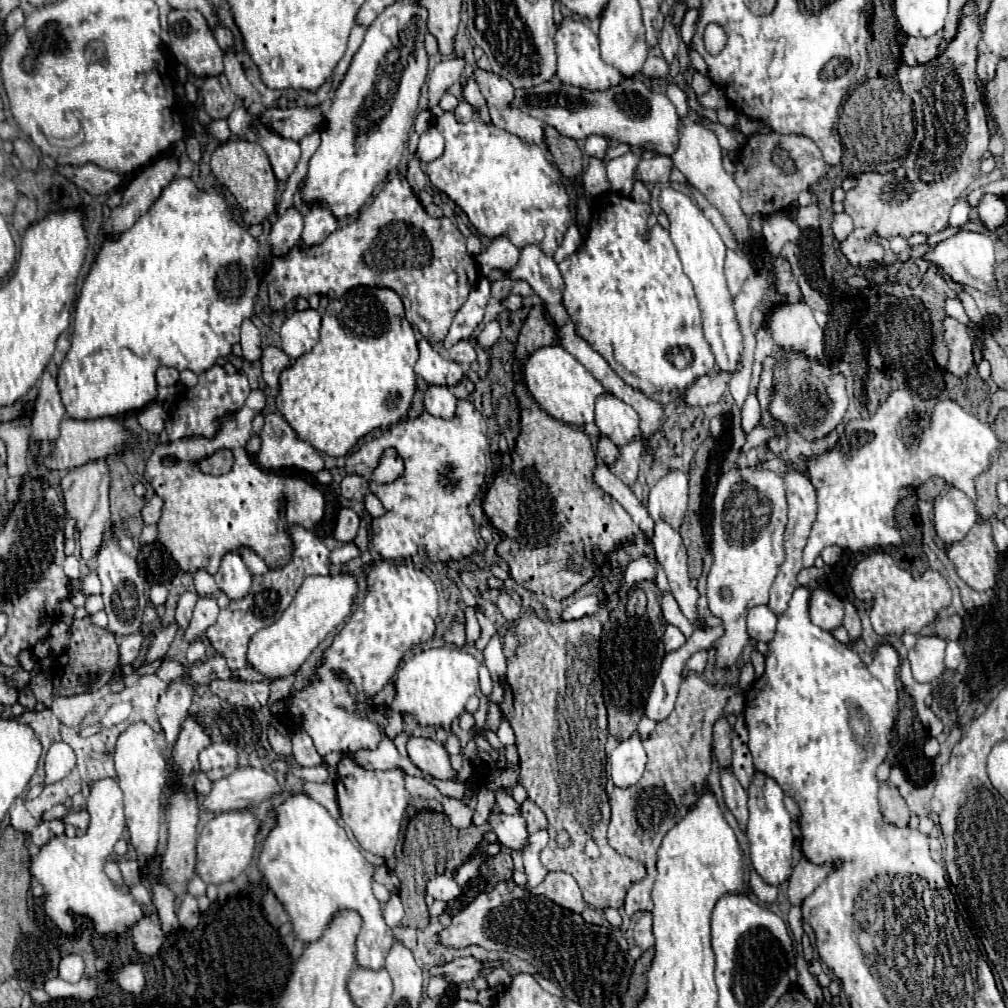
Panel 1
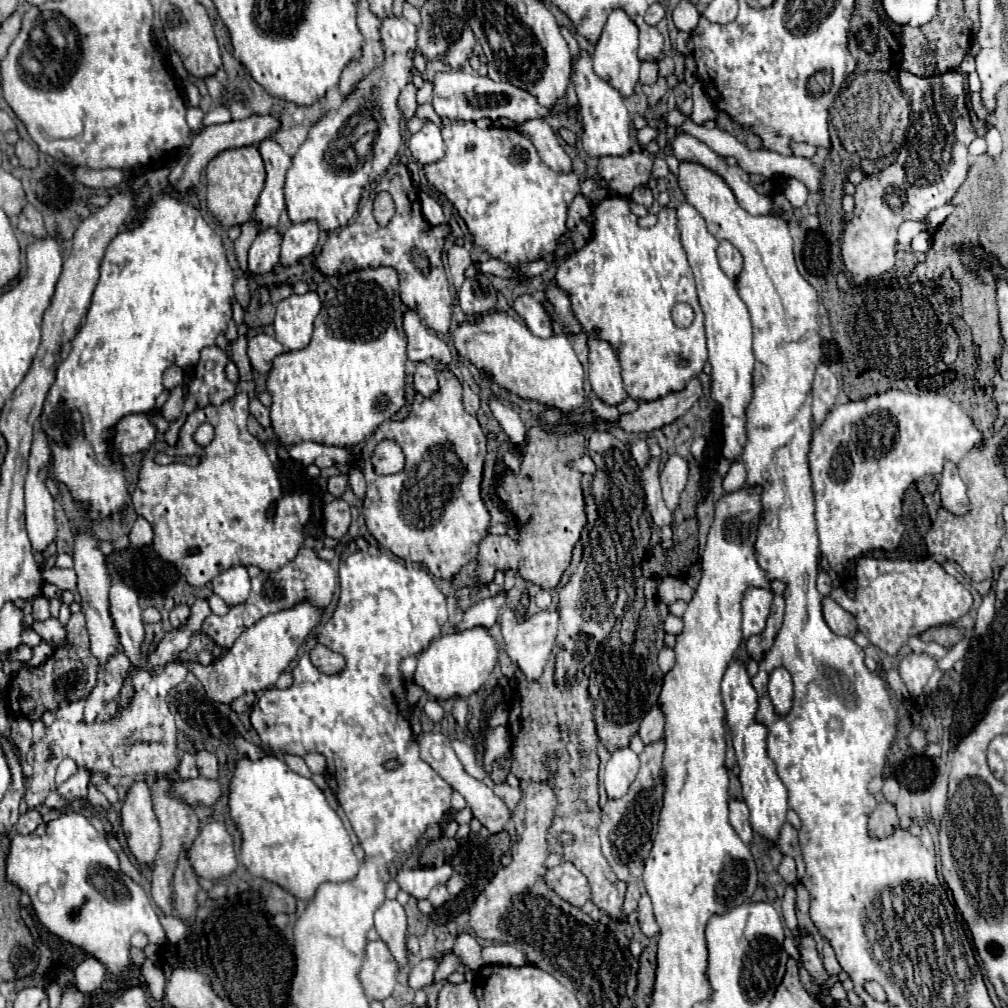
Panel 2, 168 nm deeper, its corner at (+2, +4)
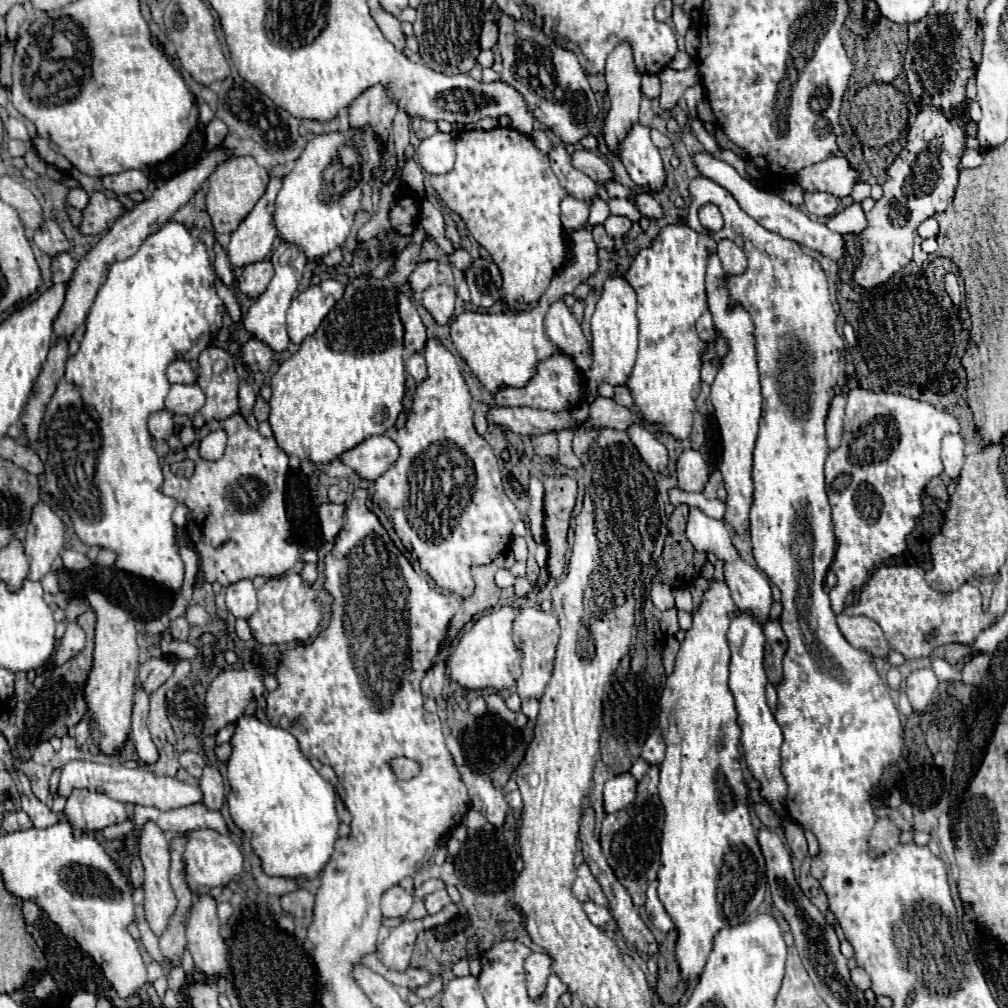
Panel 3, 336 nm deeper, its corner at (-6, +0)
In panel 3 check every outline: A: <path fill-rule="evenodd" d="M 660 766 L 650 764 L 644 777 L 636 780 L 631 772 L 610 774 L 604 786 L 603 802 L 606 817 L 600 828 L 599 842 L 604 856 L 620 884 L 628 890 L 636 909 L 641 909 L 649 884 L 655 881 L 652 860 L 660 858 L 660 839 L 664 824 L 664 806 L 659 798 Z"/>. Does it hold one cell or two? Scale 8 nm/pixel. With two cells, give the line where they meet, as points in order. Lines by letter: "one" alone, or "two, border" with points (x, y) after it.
A: two, border (639, 780), (633, 800), (624, 807), (606, 813)

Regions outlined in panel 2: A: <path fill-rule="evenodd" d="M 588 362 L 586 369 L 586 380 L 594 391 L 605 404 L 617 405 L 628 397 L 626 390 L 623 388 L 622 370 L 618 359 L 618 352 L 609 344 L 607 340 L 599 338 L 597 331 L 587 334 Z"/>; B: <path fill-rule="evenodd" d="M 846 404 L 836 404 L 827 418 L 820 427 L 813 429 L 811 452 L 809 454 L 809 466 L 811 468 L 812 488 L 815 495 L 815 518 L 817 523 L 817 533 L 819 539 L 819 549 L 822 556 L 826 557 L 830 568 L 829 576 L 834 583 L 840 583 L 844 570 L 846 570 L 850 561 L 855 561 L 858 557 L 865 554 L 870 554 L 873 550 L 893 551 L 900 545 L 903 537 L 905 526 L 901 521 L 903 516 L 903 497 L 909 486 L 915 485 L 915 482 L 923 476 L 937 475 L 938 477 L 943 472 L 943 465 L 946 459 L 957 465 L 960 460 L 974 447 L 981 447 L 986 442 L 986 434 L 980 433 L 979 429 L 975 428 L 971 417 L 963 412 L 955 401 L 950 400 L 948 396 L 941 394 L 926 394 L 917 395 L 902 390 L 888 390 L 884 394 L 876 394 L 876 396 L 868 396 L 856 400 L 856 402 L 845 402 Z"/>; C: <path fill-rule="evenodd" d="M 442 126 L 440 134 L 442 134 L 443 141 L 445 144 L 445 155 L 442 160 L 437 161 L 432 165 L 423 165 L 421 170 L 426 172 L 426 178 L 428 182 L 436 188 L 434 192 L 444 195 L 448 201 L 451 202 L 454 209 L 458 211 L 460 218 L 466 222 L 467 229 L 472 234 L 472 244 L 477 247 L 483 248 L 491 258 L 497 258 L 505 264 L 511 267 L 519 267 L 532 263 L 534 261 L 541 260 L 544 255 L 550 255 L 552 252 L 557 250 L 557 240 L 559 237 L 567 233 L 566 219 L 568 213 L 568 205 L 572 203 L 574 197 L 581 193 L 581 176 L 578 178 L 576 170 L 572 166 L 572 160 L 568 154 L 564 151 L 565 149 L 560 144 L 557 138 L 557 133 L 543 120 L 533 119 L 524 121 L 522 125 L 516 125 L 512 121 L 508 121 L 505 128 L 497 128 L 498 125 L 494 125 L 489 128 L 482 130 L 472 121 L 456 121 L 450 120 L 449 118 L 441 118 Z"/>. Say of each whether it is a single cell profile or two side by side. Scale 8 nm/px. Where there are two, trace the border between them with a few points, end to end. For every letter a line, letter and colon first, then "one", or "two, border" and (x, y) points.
A: one
B: one
C: two, border (507, 125), (525, 135), (536, 149), (541, 161), (551, 169), (558, 172), (574, 170)

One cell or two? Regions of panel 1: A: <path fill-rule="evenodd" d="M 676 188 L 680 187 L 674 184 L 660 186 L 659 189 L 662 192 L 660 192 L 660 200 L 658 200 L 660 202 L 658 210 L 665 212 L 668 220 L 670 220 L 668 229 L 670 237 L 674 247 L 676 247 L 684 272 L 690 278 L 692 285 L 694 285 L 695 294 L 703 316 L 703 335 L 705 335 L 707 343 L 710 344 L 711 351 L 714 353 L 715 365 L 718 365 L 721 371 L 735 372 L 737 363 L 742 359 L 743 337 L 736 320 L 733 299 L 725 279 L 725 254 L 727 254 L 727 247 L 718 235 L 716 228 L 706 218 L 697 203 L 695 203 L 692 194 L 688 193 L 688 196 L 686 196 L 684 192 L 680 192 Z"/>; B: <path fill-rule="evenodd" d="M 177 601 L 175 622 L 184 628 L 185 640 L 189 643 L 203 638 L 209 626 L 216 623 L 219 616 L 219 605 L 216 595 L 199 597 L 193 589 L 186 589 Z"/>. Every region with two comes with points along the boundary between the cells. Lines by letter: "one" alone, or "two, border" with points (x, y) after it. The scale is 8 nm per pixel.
A: one
B: two, border (199, 597), (192, 613), (185, 628)

